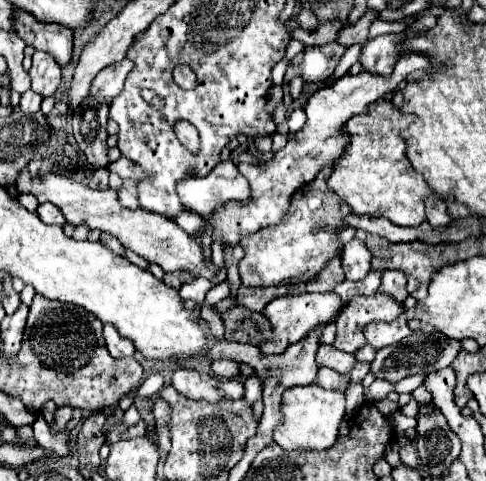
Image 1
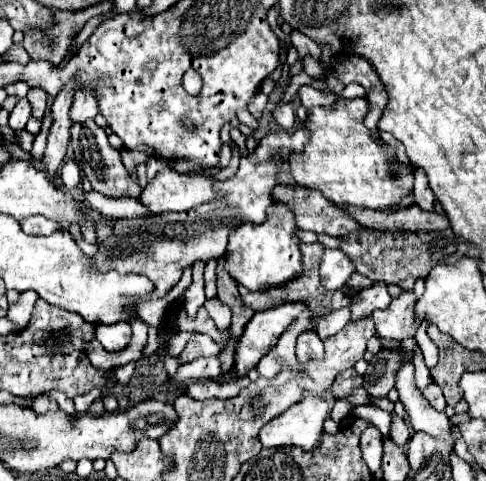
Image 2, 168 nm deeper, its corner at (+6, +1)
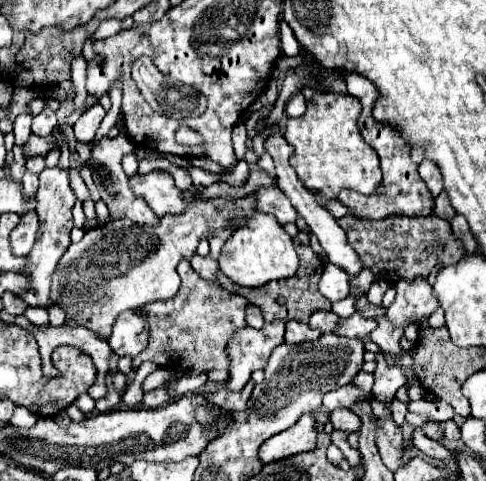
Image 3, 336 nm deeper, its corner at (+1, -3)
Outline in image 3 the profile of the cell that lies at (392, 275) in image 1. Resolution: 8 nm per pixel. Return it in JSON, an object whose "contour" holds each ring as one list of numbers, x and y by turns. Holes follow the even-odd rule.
{"contour":[[355,311,347,319,339,319,337,333,345,337,367,337,377,327,375,319,365,319,361,311]]}

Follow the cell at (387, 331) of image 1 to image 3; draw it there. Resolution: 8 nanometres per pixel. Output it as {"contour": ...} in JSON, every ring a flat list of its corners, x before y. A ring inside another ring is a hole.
{"contour":[[427,279,421,281,399,281,395,285,397,297,387,309,387,321,393,327,401,327,407,321,421,323,423,317,429,317,437,309,437,299,431,293]]}

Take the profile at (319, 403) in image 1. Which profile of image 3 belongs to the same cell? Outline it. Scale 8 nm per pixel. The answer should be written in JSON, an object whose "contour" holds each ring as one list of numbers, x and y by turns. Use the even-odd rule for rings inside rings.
{"contour":[[305,413,293,427,269,437,269,441,265,441,259,447,259,457,263,463,279,461,303,451,311,451,315,449,315,443,317,443,317,419,313,413]]}

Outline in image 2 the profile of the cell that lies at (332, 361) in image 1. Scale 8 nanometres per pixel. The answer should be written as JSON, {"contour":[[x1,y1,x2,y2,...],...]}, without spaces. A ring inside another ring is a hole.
{"contour":[[304,331,302,335,298,335,298,341,296,341,296,355,298,355,298,361,304,363,304,361,318,361,318,359,324,359,324,347,322,347,322,341,316,333,308,333]]}

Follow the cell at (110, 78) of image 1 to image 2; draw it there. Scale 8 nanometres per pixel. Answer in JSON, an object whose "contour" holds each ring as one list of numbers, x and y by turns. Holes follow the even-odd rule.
{"contour":[[80,89,74,93,74,103,70,109,70,117,74,123,84,123,86,119,94,119,98,115,98,101,92,89]]}

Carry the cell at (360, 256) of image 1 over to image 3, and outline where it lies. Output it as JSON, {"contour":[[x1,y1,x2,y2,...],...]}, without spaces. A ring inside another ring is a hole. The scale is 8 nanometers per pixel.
{"contour":[[327,261,323,277,319,281,319,291,329,301,341,301,349,295,349,273,335,263]]}

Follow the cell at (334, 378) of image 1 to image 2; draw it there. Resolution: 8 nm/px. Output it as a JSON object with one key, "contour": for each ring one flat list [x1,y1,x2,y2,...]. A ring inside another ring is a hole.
{"contour":[[346,369,346,371,342,371,342,373,336,377,336,381,334,381,334,385,332,385,330,391,334,393,334,397,344,399,344,397,350,395,352,389,360,387,362,381,364,381,364,379,356,373,356,369]]}

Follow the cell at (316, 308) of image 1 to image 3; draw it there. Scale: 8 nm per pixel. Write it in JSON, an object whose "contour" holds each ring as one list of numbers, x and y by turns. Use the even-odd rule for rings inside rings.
{"contour":[[285,321,265,323,261,329,245,327,239,329,227,345,229,367,229,389,243,389,255,369,263,369,269,361,271,351,283,343]]}

